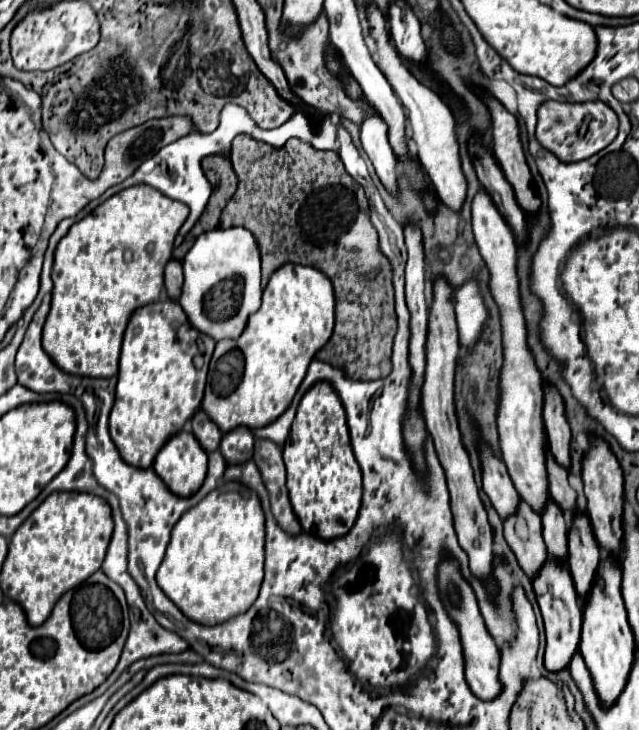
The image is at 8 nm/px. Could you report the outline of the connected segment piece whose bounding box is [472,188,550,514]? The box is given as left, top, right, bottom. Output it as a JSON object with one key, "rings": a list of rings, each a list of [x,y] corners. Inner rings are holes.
{"rings":[[[480,188],[472,200],[472,228],[474,228],[480,254],[490,268],[492,296],[500,306],[500,318],[502,318],[504,368],[500,372],[500,410],[498,410],[498,434],[500,434],[502,460],[508,468],[508,474],[520,498],[536,514],[542,514],[550,502],[550,484],[548,484],[548,470],[546,470],[548,434],[542,418],[542,406],[544,406],[542,378],[526,346],[526,328],[524,328],[524,316],[522,316],[520,298],[518,298],[514,232],[504,220],[498,206],[494,204],[492,196],[484,188]]]}

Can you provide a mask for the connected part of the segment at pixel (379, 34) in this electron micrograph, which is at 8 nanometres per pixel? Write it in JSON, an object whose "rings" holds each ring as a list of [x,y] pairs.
{"rings":[[[376,6],[368,8],[368,26],[370,26],[370,34],[376,42],[376,52],[374,52],[374,62],[378,64],[378,68],[386,74],[390,86],[394,88],[396,96],[400,98],[400,102],[404,104],[404,108],[408,108],[408,126],[410,126],[410,136],[414,140],[414,146],[418,150],[418,158],[424,166],[424,170],[428,172],[440,200],[444,204],[448,204],[450,208],[460,208],[464,198],[466,198],[466,178],[462,174],[460,168],[460,156],[458,156],[458,142],[456,142],[456,134],[454,134],[454,118],[450,108],[426,86],[422,86],[402,64],[402,60],[398,58],[396,50],[390,46],[388,34],[386,34],[386,26],[382,22],[382,14],[380,10],[376,10]]]}

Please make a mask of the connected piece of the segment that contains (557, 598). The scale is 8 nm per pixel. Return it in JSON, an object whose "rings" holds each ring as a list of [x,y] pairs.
{"rings":[[[554,560],[546,562],[546,566],[540,570],[538,578],[532,584],[534,584],[538,606],[544,618],[544,628],[546,628],[546,654],[544,654],[546,670],[562,672],[570,668],[570,662],[580,648],[580,636],[582,636],[582,608],[580,606],[582,602],[578,602],[578,594],[574,590],[570,570],[566,566],[560,566]]]}

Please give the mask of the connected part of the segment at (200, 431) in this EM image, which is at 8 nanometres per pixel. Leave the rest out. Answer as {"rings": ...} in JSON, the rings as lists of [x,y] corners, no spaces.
{"rings":[[[198,410],[192,416],[192,434],[198,438],[200,446],[206,452],[218,450],[218,442],[222,440],[222,430],[208,418],[208,414],[204,410]]]}

